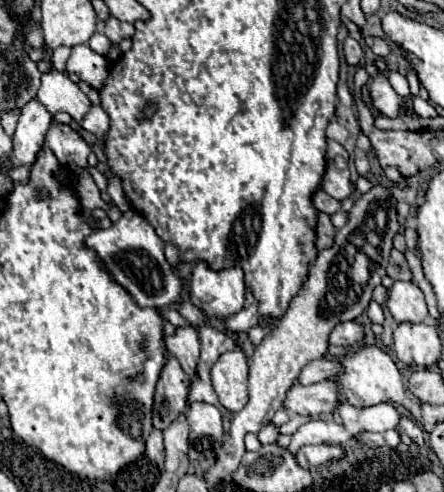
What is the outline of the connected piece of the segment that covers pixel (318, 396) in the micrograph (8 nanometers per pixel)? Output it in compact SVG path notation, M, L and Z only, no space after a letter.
M330 380L312 386L294 384L286 394L284 408L302 416L318 418L322 414L330 414L338 406L338 400L340 400L338 390Z

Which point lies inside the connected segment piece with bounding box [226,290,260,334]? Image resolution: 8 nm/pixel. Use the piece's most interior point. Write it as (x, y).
(247, 318)

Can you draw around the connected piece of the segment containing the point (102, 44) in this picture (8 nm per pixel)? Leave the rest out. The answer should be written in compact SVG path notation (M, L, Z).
M96 32L96 34L90 38L88 46L90 46L94 52L98 52L98 54L106 54L106 52L110 50L110 40L108 40L102 32Z

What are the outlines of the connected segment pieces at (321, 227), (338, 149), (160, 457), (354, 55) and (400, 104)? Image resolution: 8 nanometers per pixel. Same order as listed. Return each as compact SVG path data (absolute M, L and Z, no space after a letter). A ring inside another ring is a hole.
M318 212L318 224L316 224L316 248L328 248L332 246L334 240L334 226L330 222L330 216L326 216L324 212Z
M328 140L326 148L326 172L320 180L320 188L336 200L344 200L352 194L350 170L348 170L348 152L334 140Z
M152 430L148 440L146 440L146 448L144 454L162 470L164 464L164 444L162 444L162 432L160 430Z
M350 36L344 40L344 56L346 56L346 62L350 66L358 66L360 60L362 60L362 56L364 56L360 44L354 38L350 38Z
M374 64L368 66L368 74L370 74L370 84L368 84L368 92L372 98L372 106L388 116L388 118L398 118L400 114L408 114L412 118L418 118L418 114L412 108L412 100L410 98L402 98L400 94L394 92L394 88L388 82L388 76L384 72L380 72Z

